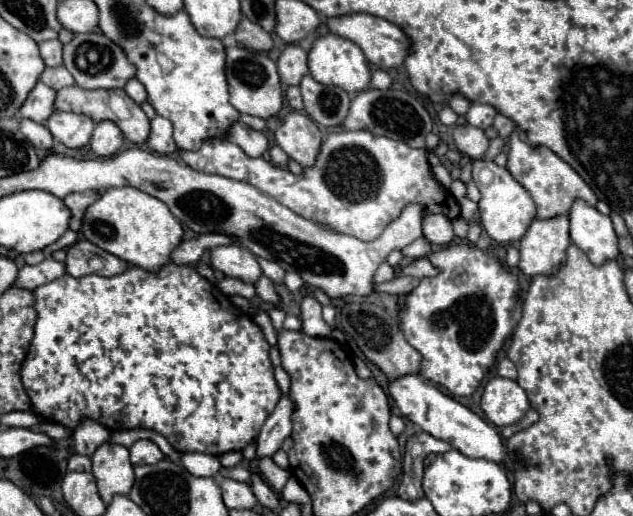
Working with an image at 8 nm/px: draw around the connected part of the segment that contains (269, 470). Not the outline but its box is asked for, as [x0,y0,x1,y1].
[259,457,291,491]

